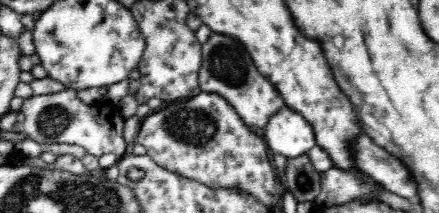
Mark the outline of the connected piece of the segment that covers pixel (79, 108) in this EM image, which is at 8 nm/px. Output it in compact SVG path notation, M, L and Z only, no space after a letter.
M64 89L53 94L31 95L24 98L20 111L23 112L25 120L23 122L24 131L29 139L37 144L77 144L93 156L103 156L103 154L115 154L117 158L127 154L127 143L123 137L125 118L119 109L113 104L85 104L77 97L77 91Z

